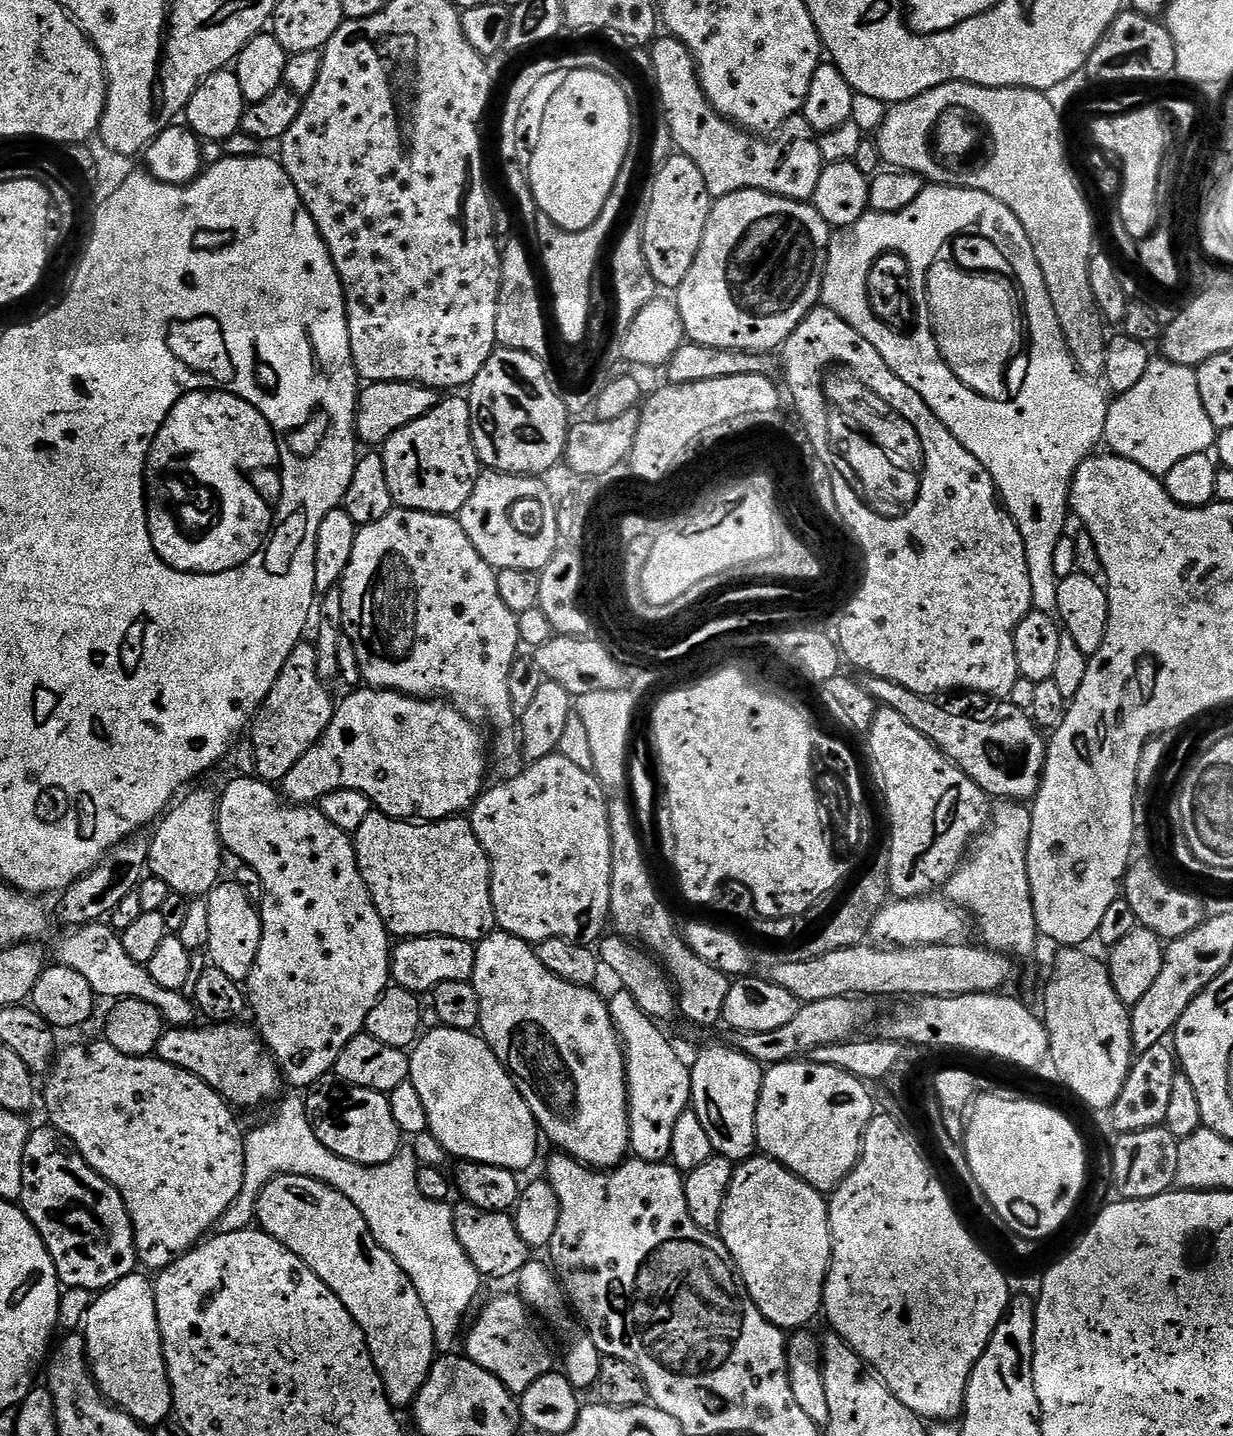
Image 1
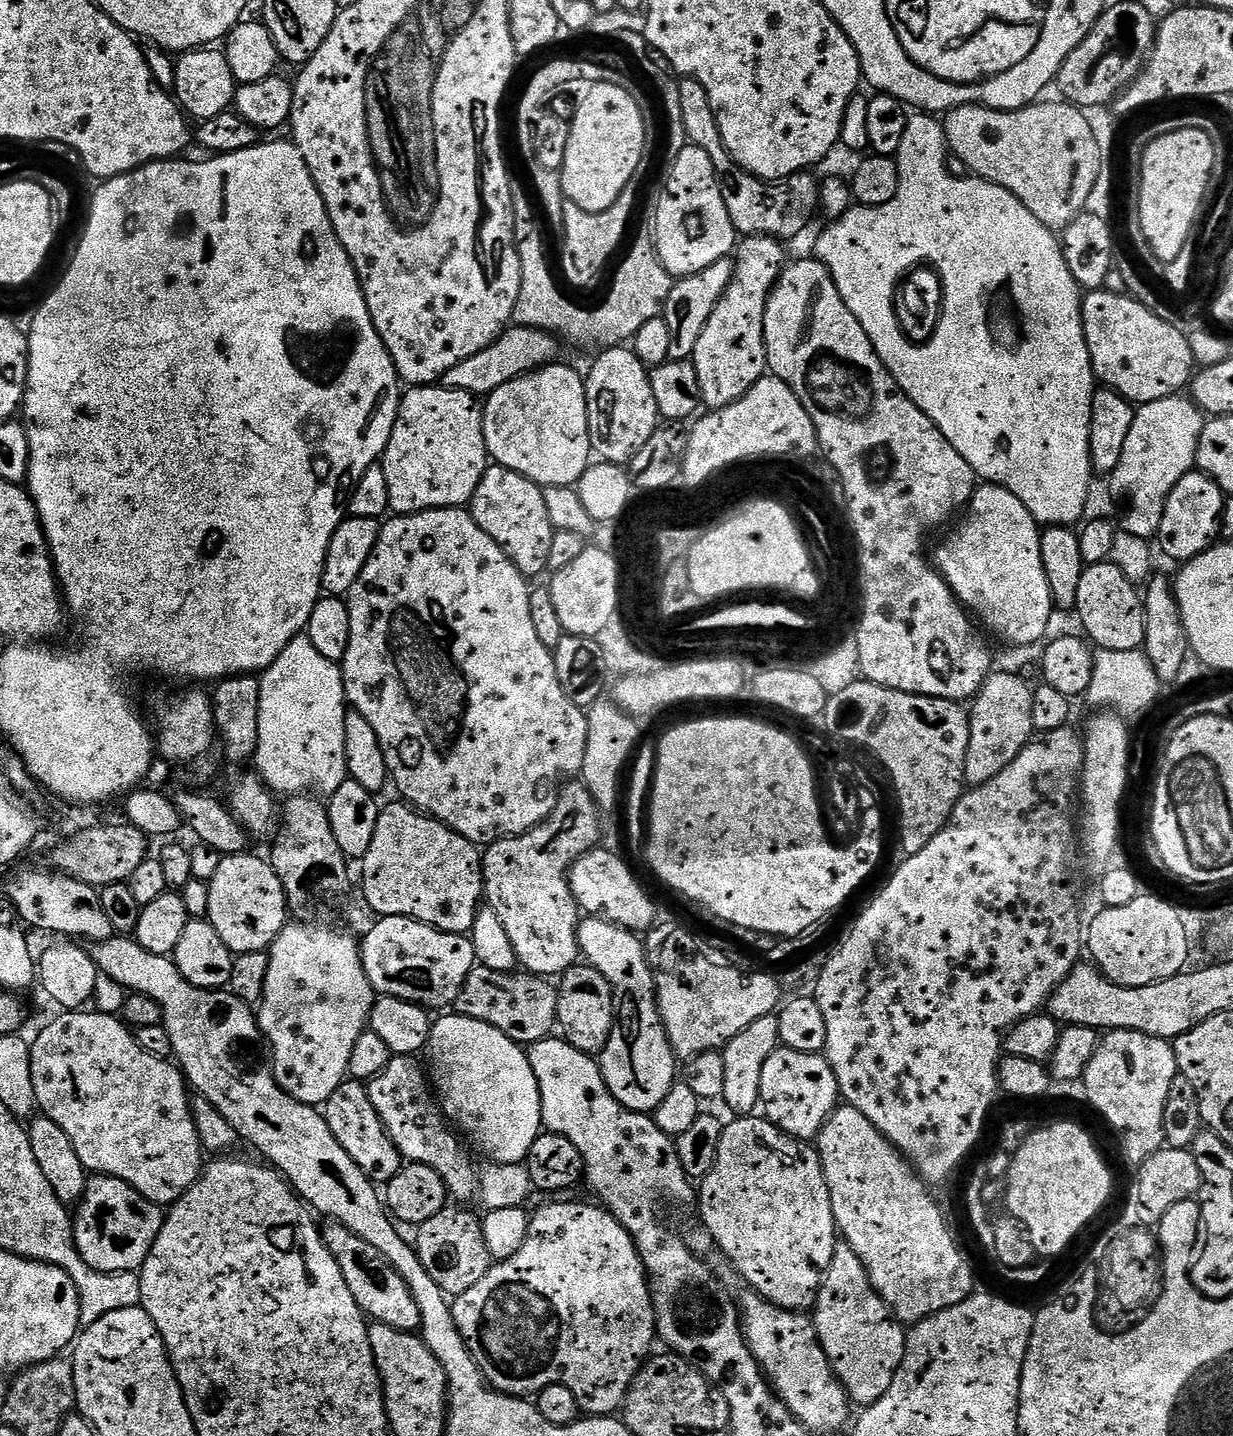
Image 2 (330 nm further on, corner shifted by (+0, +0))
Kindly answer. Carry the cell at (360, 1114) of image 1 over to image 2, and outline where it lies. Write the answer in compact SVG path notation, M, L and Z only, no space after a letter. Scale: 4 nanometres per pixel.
M345 1079L322 1105L322 1115L330 1126L330 1134L338 1138L338 1146L342 1146L342 1150L346 1150L346 1154L350 1154L354 1162L358 1162L358 1166L368 1175L369 1180L387 1182L404 1167L406 1161L398 1146L394 1146L394 1142L388 1137L382 1118L378 1118L378 1110L374 1110L367 1087L361 1081Z

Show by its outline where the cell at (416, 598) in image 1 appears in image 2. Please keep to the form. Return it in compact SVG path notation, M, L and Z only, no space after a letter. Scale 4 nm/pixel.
M463 507L429 508L426 512L414 512L410 516L393 515L387 523L381 527L378 542L374 546L374 550L370 554L370 558L366 562L362 574L358 574L358 582L354 582L354 586L348 591L346 597L350 616L350 640L342 661L342 671L344 673L344 695L347 703L351 705L358 714L362 714L362 718L366 718L366 722L370 722L370 726L374 726L374 734L378 734L378 742L382 746L382 754L386 758L386 766L388 767L391 783L394 785L394 788L396 784L397 790L405 796L401 797L403 797L409 805L415 806L421 813L439 820L440 823L446 825L446 827L453 828L458 834L462 834L466 837L471 844L477 846L487 846L494 843L495 840L505 840L507 836L520 836L523 832L529 832L530 829L537 828L537 826L552 813L554 804L551 799L548 801L548 788L546 785L540 783L542 783L543 780L552 780L555 776L576 778L583 773L584 759L586 758L588 717L583 709L574 706L574 704L566 698L566 694L562 690L562 682L558 682L558 670L554 666L554 658L552 657L553 649L542 646L542 642L538 638L537 632L534 630L534 622L530 619L529 581L518 570L518 566L514 566L514 562L510 562L510 558L506 558L502 546L498 546L498 542L494 542L494 538L490 538L490 534L486 534L486 530L482 530L482 526L478 526L478 522L474 522L471 511L465 510Z

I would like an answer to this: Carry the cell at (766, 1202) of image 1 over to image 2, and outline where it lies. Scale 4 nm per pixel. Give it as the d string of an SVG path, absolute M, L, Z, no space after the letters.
M756 1114L729 1119L722 1142L718 1142L718 1158L714 1158L710 1174L699 1181L698 1200L699 1196L700 1220L705 1230L751 1291L791 1312L804 1312L815 1305L824 1271L830 1266L830 1258L834 1258L838 1229L820 1154L811 1143L795 1140Z

